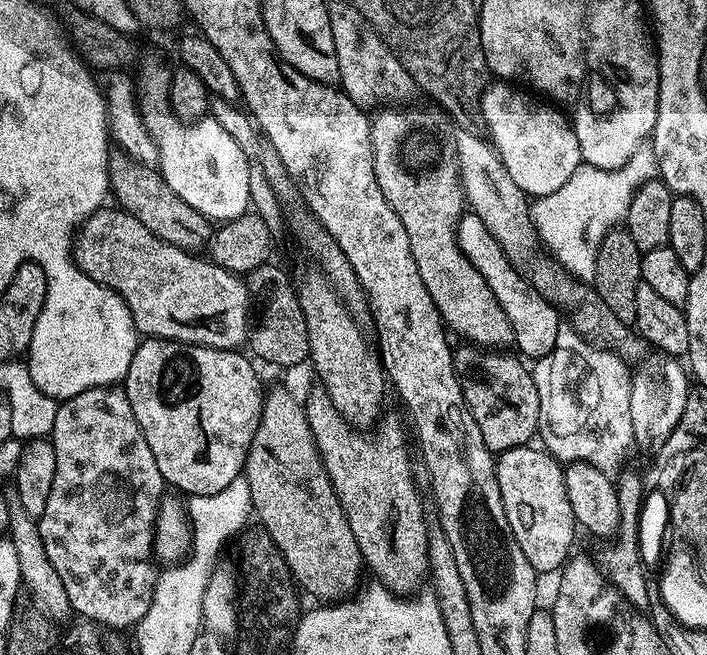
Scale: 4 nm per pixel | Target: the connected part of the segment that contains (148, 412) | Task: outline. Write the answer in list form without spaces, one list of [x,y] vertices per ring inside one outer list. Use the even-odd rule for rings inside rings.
[[[151,338],[141,339],[135,345],[130,370],[123,378],[122,387],[128,395],[130,410],[134,410],[134,418],[138,418],[138,426],[142,426],[142,434],[150,446],[150,454],[154,454],[154,462],[158,462],[158,470],[162,474],[165,485],[172,487],[173,484],[178,491],[185,492],[185,497],[218,494],[220,490],[224,490],[230,482],[233,482],[234,478],[238,478],[243,473],[248,447],[254,438],[254,430],[258,428],[262,414],[266,388],[260,385],[260,376],[255,368],[257,365],[247,355],[244,357],[242,353],[243,351],[231,348],[204,348],[200,344],[179,344],[176,340],[153,340]]]

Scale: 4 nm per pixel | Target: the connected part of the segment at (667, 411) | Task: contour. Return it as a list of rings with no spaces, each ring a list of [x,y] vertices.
[[[653,351],[632,372],[632,385],[630,386],[630,426],[635,447],[644,452],[655,454],[674,434],[674,426],[678,426],[678,418],[682,418],[682,410],[686,410],[686,398],[690,387],[690,376],[685,365],[677,357],[666,356],[663,352]]]

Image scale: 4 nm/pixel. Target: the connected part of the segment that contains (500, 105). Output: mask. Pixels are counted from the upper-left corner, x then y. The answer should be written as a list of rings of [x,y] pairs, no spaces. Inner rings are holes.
[[[508,82],[492,83],[489,83],[485,87],[484,93],[480,95],[478,109],[479,119],[482,124],[484,120],[485,126],[488,127],[486,136],[492,149],[502,162],[502,166],[506,166],[506,174],[510,174],[510,178],[514,178],[514,186],[521,188],[525,196],[535,198],[554,194],[554,190],[558,190],[558,186],[562,186],[562,182],[566,178],[566,167],[564,168],[565,113],[559,107],[537,98],[531,91],[525,90],[523,87],[513,86]]]

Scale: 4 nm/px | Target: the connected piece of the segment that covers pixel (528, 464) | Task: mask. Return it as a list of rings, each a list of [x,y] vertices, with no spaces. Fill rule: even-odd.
[[[525,446],[511,448],[499,453],[496,460],[496,477],[502,494],[502,502],[506,510],[506,518],[510,522],[510,530],[522,546],[522,554],[526,554],[526,562],[538,574],[563,569],[573,555],[572,543],[576,540],[578,525],[574,518],[574,510],[570,510],[570,498],[566,498],[566,482],[561,461],[557,460],[551,452],[543,447]]]

